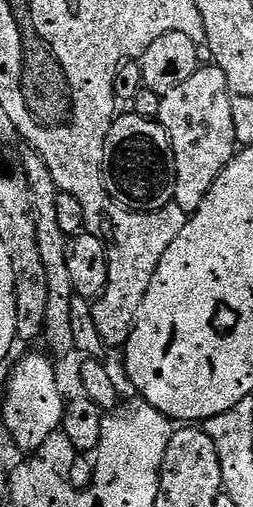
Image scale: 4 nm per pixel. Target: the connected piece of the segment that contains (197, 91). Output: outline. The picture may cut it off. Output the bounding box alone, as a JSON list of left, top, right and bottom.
[157,64,237,216]

